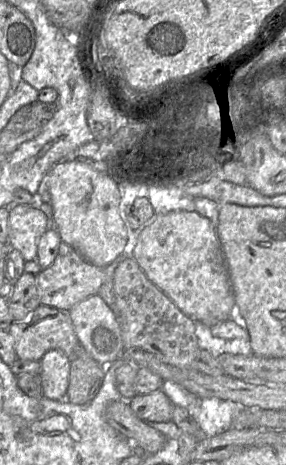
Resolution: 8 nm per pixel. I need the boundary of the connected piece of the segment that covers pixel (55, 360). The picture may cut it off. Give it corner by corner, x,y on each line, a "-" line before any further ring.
58,349
47,351
40,360
42,396
52,400
66,400
70,359

